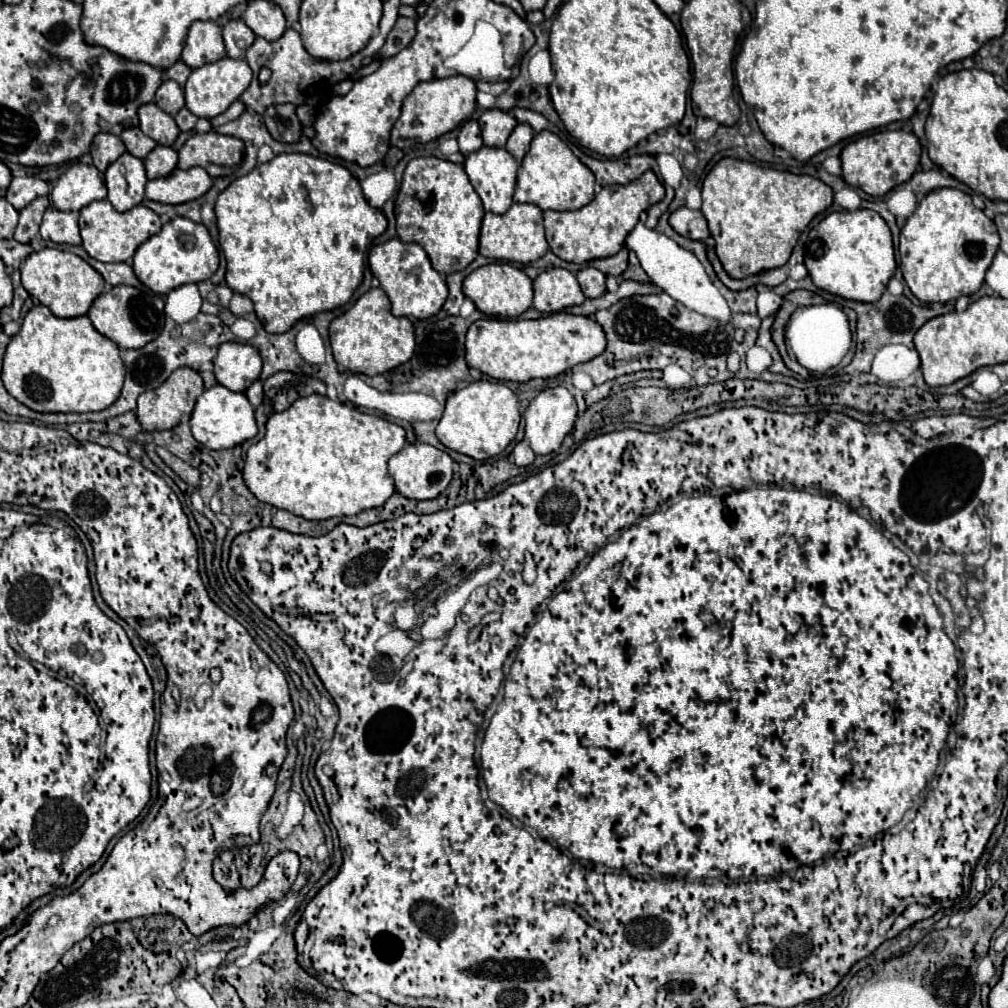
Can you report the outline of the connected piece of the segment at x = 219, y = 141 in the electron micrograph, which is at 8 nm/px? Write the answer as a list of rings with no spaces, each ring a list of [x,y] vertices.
[[[217,132],[193,134],[179,150],[179,168],[193,168],[207,164],[237,166],[243,158],[243,140],[235,136],[223,136]]]

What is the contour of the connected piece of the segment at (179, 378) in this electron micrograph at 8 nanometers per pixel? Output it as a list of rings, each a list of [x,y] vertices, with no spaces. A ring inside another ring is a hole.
[[[179,368],[159,388],[147,390],[147,392],[143,392],[139,396],[137,410],[135,410],[137,420],[143,426],[143,430],[147,430],[147,432],[153,432],[153,430],[169,430],[173,426],[177,426],[177,422],[179,422],[179,418],[183,414],[191,414],[193,404],[195,404],[197,396],[203,390],[205,390],[203,388],[203,380],[201,380],[201,376],[193,368]]]

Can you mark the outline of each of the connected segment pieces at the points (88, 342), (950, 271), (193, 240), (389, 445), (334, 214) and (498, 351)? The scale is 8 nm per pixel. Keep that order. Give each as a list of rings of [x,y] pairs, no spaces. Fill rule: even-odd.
[[[33,306],[21,330],[11,338],[3,358],[3,384],[7,392],[35,412],[97,412],[109,408],[121,394],[126,367],[115,342],[99,334],[87,316],[57,318],[47,306]]]
[[[955,188],[929,192],[901,228],[901,272],[909,290],[925,304],[949,302],[981,288],[985,272],[999,250],[999,234],[991,218],[973,206],[969,194]]]
[[[177,216],[163,226],[163,230],[143,242],[133,256],[133,270],[137,278],[157,294],[167,294],[173,288],[189,282],[201,282],[215,274],[219,266],[219,252],[203,224],[195,224],[185,216]]]
[[[309,394],[309,396],[303,396],[299,400],[295,400],[287,410],[283,412],[277,412],[277,414],[271,414],[269,420],[267,420],[267,432],[263,436],[263,440],[259,440],[257,444],[253,444],[249,450],[247,450],[247,458],[245,458],[245,468],[243,468],[243,480],[247,484],[247,488],[255,494],[255,498],[259,498],[261,502],[265,504],[271,504],[271,506],[277,506],[281,510],[287,510],[291,514],[297,514],[297,516],[303,516],[307,520],[327,520],[327,518],[339,518],[339,516],[353,516],[353,514],[359,514],[367,508],[377,508],[377,506],[383,506],[387,502],[387,498],[395,492],[395,486],[393,486],[393,478],[389,476],[387,472],[387,462],[393,454],[397,454],[401,448],[405,446],[405,430],[381,416],[375,416],[375,414],[367,414],[367,412],[361,412],[357,408],[351,408],[343,402],[335,402],[335,400],[329,400],[327,396],[321,396],[321,394]]]
[[[279,154],[275,156],[271,162],[259,164],[255,166],[249,174],[233,180],[217,198],[215,204],[215,216],[217,216],[217,228],[219,228],[219,246],[225,254],[227,260],[227,286],[243,296],[249,296],[255,304],[255,314],[261,320],[263,328],[271,334],[281,334],[287,332],[297,320],[325,312],[325,310],[335,310],[343,304],[347,304],[355,292],[355,288],[361,284],[363,280],[363,272],[365,272],[365,254],[369,252],[373,240],[385,232],[387,228],[387,218],[383,216],[383,212],[379,208],[369,206],[369,202],[365,200],[359,180],[341,164],[335,164],[331,160],[325,158],[317,158],[317,156],[309,156],[309,154]]]
[[[557,312],[543,316],[539,320],[495,320],[495,318],[481,318],[471,324],[465,336],[465,362],[469,368],[477,368],[479,372],[495,378],[495,380],[511,380],[511,382],[529,382],[533,378],[553,378],[563,374],[565,370],[573,368],[575,364],[587,362],[599,356],[605,350],[605,334],[601,326],[587,318],[575,316],[567,312]]]

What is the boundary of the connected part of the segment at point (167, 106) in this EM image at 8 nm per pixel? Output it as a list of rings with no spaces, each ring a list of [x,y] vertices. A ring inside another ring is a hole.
[[[165,80],[155,94],[155,104],[169,116],[175,116],[185,106],[185,96],[181,86],[175,80]]]

